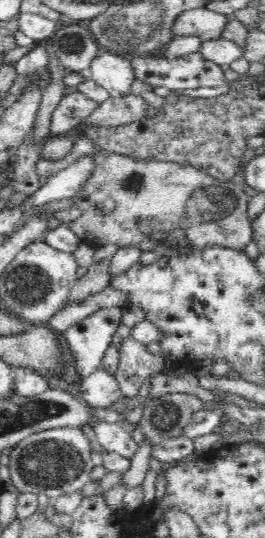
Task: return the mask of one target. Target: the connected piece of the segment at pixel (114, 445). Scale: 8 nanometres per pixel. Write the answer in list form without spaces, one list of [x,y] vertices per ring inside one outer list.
[[[94,417],[89,423],[93,428],[100,446],[106,451],[118,453],[131,459],[138,450],[138,445],[133,441],[131,434],[122,428],[121,423],[106,422]]]

